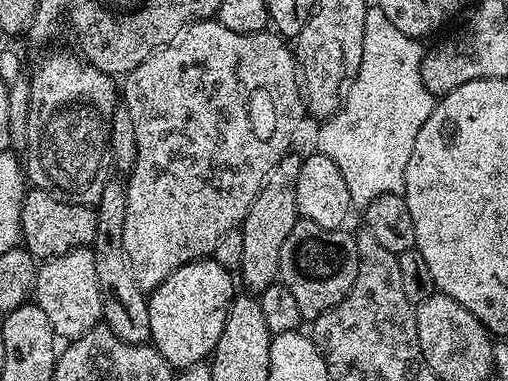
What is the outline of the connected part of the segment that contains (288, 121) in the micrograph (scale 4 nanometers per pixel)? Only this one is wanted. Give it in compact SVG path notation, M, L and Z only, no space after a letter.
M215 18L208 20L197 20L195 23L184 28L181 33L175 37L169 44L165 44L162 48L156 48L151 55L143 58L143 62L139 62L139 66L135 66L135 70L131 70L124 77L123 83L123 107L131 114L131 122L135 122L135 138L137 139L137 161L133 164L132 172L128 173L127 183L125 184L125 193L127 194L127 218L123 218L123 250L127 250L127 262L131 262L131 274L135 274L135 282L139 282L139 286L146 294L152 293L153 289L159 287L175 270L179 270L179 266L187 266L196 260L204 260L212 257L216 250L216 244L220 242L228 231L232 228L240 228L245 216L251 210L251 206L255 202L255 198L259 194L259 190L265 185L265 178L271 174L273 167L281 161L290 151L289 143L293 140L293 135L297 132L297 127L301 124L301 119L306 119L307 113L305 111L305 98L303 95L303 85L299 79L299 65L294 49L289 48L284 39L278 36L276 31L266 30L263 32L256 32L248 36L247 34L235 34L235 30L227 30L227 26L223 26Z

